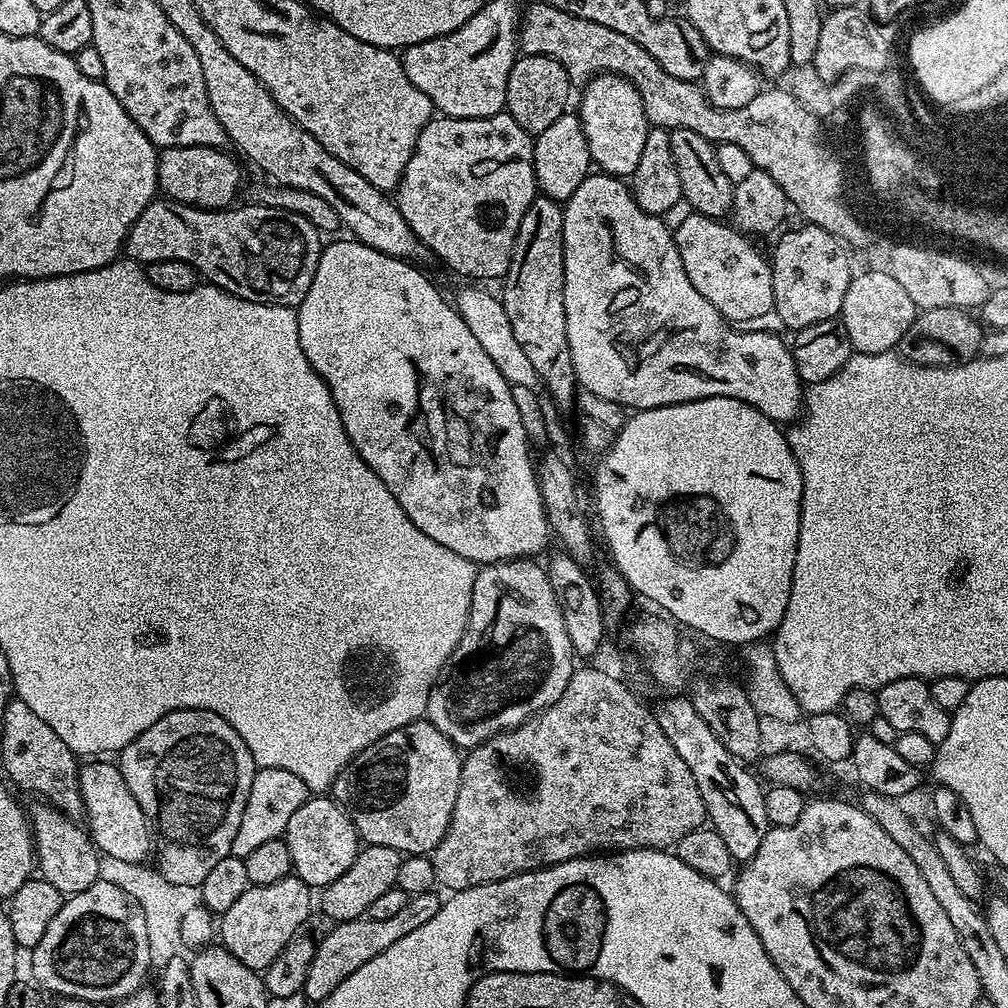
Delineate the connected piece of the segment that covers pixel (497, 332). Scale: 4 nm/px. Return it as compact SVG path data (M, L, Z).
M468 286L472 288L460 288L454 296L454 307L456 312L470 326L470 334L478 338L482 350L490 354L494 366L502 374L502 378L508 380L511 386L526 386L527 388L539 389L541 387L538 370L534 370L530 358L526 358L526 350L518 346L518 338L514 338L514 330L510 326L510 318L506 318L503 299L491 296L484 286Z

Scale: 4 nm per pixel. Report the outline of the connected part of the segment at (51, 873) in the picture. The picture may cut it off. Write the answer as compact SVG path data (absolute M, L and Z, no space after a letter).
M36 802L30 808L30 823L32 840L36 844L35 867L38 869L39 879L50 882L50 886L65 894L86 890L101 879L98 870L101 853L96 851L91 835L77 821L63 816L51 804Z

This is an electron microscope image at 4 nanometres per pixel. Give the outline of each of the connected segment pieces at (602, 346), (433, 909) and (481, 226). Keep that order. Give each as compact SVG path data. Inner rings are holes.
M590 174L585 178L584 184L578 186L576 193L567 200L563 205L564 210L564 301L566 302L566 338L570 338L570 358L574 362L574 370L576 371L577 385L582 386L583 391L598 394L598 398L610 398L617 400L625 410L643 410L646 408L661 408L662 406L670 406L671 404L679 404L685 400L701 400L702 398L714 398L715 396L725 396L726 398L734 398L735 400L745 400L750 406L760 409L762 414L766 414L771 420L777 422L791 421L793 418L799 417L802 412L802 381L798 370L792 367L792 353L786 350L786 340L780 334L738 334L735 327L730 326L729 322L723 319L719 313L713 311L711 305L705 303L703 297L697 295L693 282L687 278L687 274L681 271L681 262L679 250L674 246L673 233L667 231L663 223L658 222L657 217L650 216L644 212L638 202L632 199L631 191L624 188L623 183L618 182L617 177L607 174Z
M430 891L410 896L403 910L390 918L361 918L333 923L332 929L324 937L319 937L316 953L306 974L304 996L312 1002L326 998L334 990L334 986L338 986L338 982L346 982L346 978L350 978L350 974L354 974L358 966L366 966L370 958L375 958L377 954L382 954L382 950L394 946L398 938L406 938L410 930L418 930L418 926L430 922L430 918L438 914L442 903L441 897L436 895L435 891Z
M507 111L499 112L496 116L482 118L481 120L456 120L453 116L437 115L418 134L416 149L410 158L410 162L406 162L404 177L400 180L400 186L394 193L394 199L400 207L402 218L406 218L410 230L414 230L414 234L426 245L429 253L433 257L437 256L446 267L453 268L458 275L469 276L472 279L469 281L488 282L484 280L496 279L496 281L499 281L508 274L508 267L512 261L512 251L516 245L518 226L522 222L522 214L526 214L530 202L538 194L536 175L534 174L532 142L533 137L526 130L522 130L522 126L518 126L518 122L514 122L514 118L509 116Z

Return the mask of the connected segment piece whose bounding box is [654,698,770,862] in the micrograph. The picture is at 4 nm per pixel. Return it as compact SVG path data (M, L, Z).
M664 699L668 700L655 705L656 721L658 726L662 726L662 734L666 734L670 746L678 750L682 762L690 766L690 774L694 774L698 794L702 794L704 810L711 827L722 834L722 842L726 842L726 850L730 850L733 861L752 860L754 854L758 854L758 846L762 846L762 838L766 838L770 827L766 818L765 789L760 788L761 781L756 781L744 769L747 767L734 754L730 754L722 742L718 742L718 734L706 726L702 714L694 710L691 699Z

